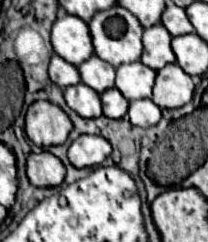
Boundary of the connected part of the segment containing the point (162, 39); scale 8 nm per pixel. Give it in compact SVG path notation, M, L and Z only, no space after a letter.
M160 23L144 29L144 35L142 35L142 43L144 43L142 63L148 65L150 69L156 69L156 71L162 69L168 63L174 63L176 57L172 53L170 39L172 39L170 33Z

